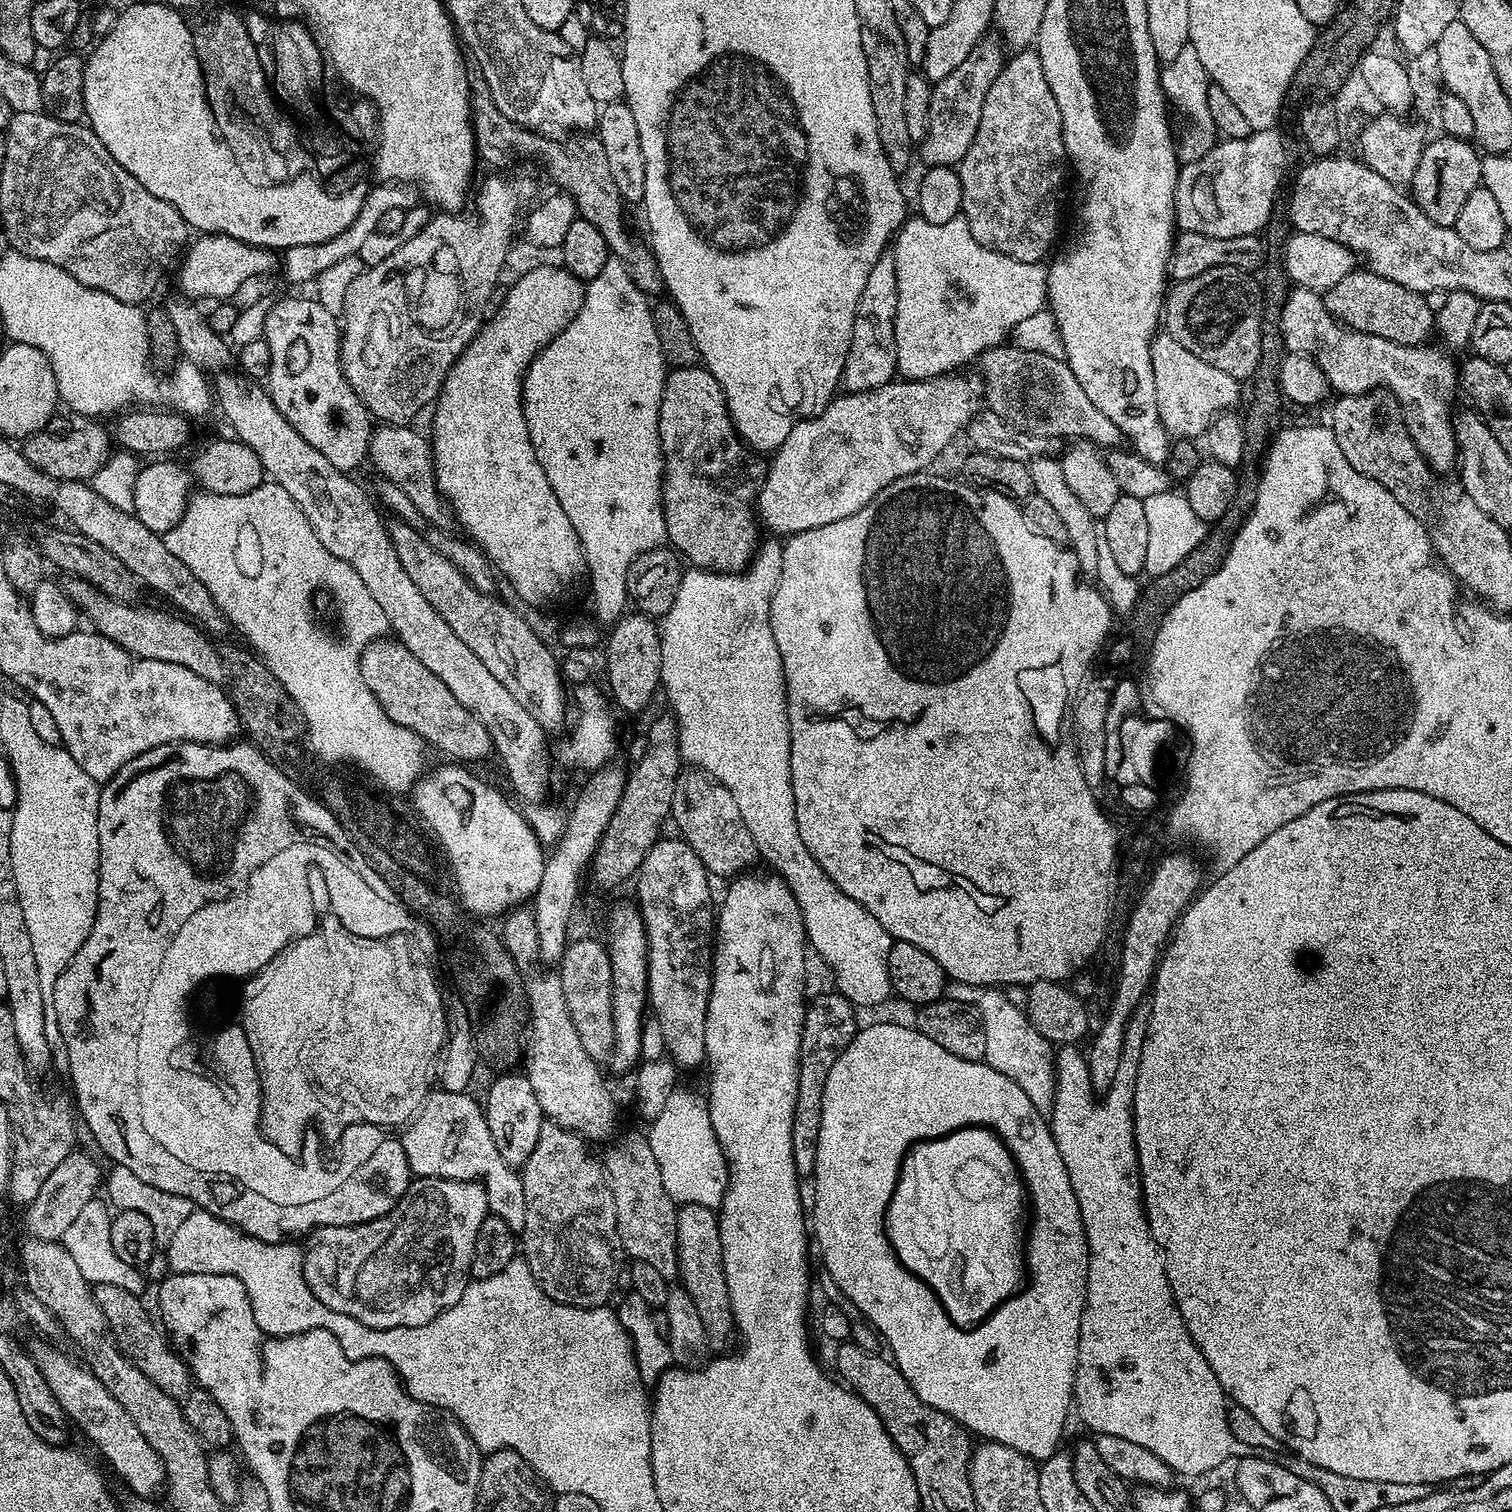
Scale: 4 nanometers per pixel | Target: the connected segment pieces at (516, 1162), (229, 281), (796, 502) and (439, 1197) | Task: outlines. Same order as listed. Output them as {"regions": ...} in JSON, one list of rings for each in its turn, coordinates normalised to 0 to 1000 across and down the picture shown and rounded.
{"regions":[[[[336,708],[323,720],[323,726],[319,728],[319,737],[321,739],[324,750],[327,753],[327,758],[329,763],[332,763],[332,769],[338,772],[345,773],[351,763],[353,763],[353,758],[356,758],[357,746],[361,743],[358,731],[356,731],[356,726],[353,726],[353,718],[351,718],[349,711],[343,708]]],[[[142,155],[130,155],[124,162],[121,172],[118,192],[130,200],[136,200],[135,198],[138,198],[140,198],[140,200],[150,199],[163,185],[176,182],[184,175],[183,167],[179,164],[171,164],[151,156]]],[[[635,248],[618,249],[614,251],[593,250],[591,251],[589,254],[587,254],[583,257],[579,257],[575,259],[562,259],[560,261],[554,261],[550,267],[547,267],[540,275],[537,276],[536,278],[528,278],[525,282],[525,284],[522,284],[522,287],[520,287],[520,292],[517,292],[517,295],[514,296],[510,302],[510,304],[511,304],[511,307],[509,304],[503,321],[503,325],[500,326],[499,336],[501,339],[502,346],[506,350],[508,349],[509,351],[514,352],[516,356],[521,356],[528,352],[532,352],[533,351],[538,351],[541,348],[549,348],[549,345],[554,345],[554,343],[562,343],[562,340],[567,340],[567,337],[570,337],[570,335],[573,335],[573,332],[578,330],[584,323],[589,321],[589,319],[591,319],[594,316],[603,315],[606,312],[616,310],[617,309],[616,307],[626,298],[627,293],[634,286],[636,288],[640,284],[640,280],[649,270],[649,252],[645,248],[643,248],[644,249]]],[[[278,778],[273,780],[270,784],[269,790],[253,806],[247,806],[247,808],[235,810],[234,811],[216,811],[215,812],[207,812],[203,818],[204,823],[201,825],[201,845],[202,851],[213,861],[213,864],[218,864],[218,866],[224,866],[224,869],[229,869],[237,874],[239,874],[245,878],[258,878],[276,878],[286,874],[287,872],[300,864],[311,849],[312,843],[312,833],[313,832],[313,821],[316,821],[316,813],[319,813],[319,808],[324,804],[323,800],[323,788],[319,782],[313,780],[293,780],[292,779],[284,779]]]]}

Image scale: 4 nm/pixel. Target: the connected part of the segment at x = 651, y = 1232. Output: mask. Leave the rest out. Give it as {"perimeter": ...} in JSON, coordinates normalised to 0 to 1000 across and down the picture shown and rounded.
{"perimeter":[[[428,751],[411,752],[408,755],[407,759],[403,761],[402,765],[399,765],[398,769],[406,792],[407,813],[413,829],[418,833],[430,835],[430,837],[433,837],[433,840],[435,840],[435,843],[438,843],[440,845],[444,845],[444,843],[446,845],[450,841],[447,829],[447,800],[448,797],[443,792],[438,782],[438,774],[435,774],[435,766],[433,766],[433,761],[430,761]]]}

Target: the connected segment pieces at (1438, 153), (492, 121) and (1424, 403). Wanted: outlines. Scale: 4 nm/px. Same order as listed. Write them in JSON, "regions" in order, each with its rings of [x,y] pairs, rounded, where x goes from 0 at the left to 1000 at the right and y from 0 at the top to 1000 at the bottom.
{"regions":[[[[952,89],[950,93],[945,92],[942,95],[938,112],[935,112],[933,129],[940,139],[940,142],[946,144],[946,147],[951,147],[951,149],[957,151],[962,149],[970,131],[972,131],[972,128],[975,128],[975,126],[979,124],[979,105],[977,96],[970,92]]],[[[320,51],[316,54],[316,57],[311,57],[311,79],[313,81],[315,101],[319,106],[321,105],[329,110],[339,103],[356,106],[361,110],[364,119],[368,122],[366,123],[380,132],[382,142],[396,150],[401,158],[403,167],[412,173],[419,188],[430,196],[438,191],[438,185],[431,165],[414,155],[413,152],[414,136],[409,128],[406,118],[404,117],[401,99],[398,97],[396,89],[392,87],[378,88],[372,95],[363,89],[347,85],[329,73]]],[[[859,189],[855,190],[854,192],[851,194],[849,202],[847,204],[847,212],[847,212],[847,222],[846,224],[849,225],[849,229],[852,233],[858,233],[864,235],[870,235],[872,242],[877,247],[880,259],[884,261],[891,261],[893,262],[901,262],[903,259],[909,259],[911,257],[919,259],[921,263],[926,267],[926,272],[929,274],[929,281],[930,284],[933,287],[933,290],[935,292],[935,295],[938,295],[938,298],[944,304],[945,308],[947,312],[950,313],[956,313],[964,309],[964,307],[964,297],[963,295],[963,282],[962,280],[962,269],[960,270],[960,264],[962,263],[963,259],[964,262],[964,241],[964,239],[960,239],[956,233],[952,230],[949,230],[947,226],[942,226],[940,228],[925,228],[925,226],[919,226],[919,225],[915,225],[911,224],[909,221],[903,221],[903,220],[897,220],[895,217],[890,217],[886,212],[882,211],[880,207],[877,205],[876,202],[876,196],[872,193],[868,193],[866,190],[860,190]]]]}

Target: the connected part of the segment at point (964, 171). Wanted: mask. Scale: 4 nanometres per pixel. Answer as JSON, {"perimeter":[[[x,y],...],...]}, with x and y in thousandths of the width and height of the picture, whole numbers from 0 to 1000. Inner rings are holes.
{"perimeter":[[[675,33],[666,38],[664,46],[661,47],[657,57],[655,57],[652,62],[652,67],[649,67],[649,77],[647,81],[647,87],[644,89],[644,94],[642,94],[642,99],[639,99],[639,102],[636,104],[634,113],[636,120],[635,140],[638,146],[642,149],[642,155],[644,155],[647,161],[658,167],[665,168],[673,173],[684,173],[685,175],[688,174],[691,171],[690,169],[692,170],[696,166],[696,158],[698,157],[698,150],[701,148],[701,124],[704,122],[704,114],[705,116],[705,104],[702,94],[702,75],[700,75],[700,67],[697,62],[694,62],[694,54],[692,54],[692,48],[689,46],[687,34]]]}

